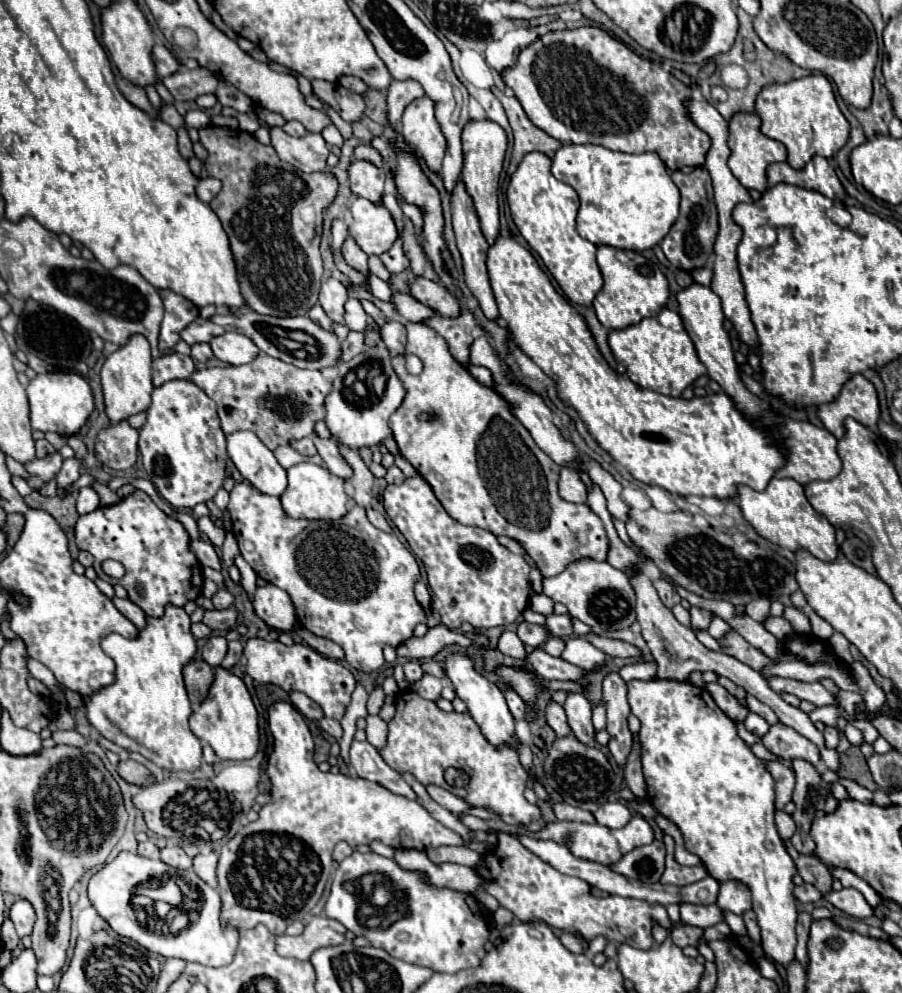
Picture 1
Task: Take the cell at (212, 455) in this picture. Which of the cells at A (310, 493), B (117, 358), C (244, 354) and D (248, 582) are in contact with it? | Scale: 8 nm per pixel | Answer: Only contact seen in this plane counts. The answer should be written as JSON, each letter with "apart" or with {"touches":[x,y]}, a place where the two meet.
{"A":"apart","B":{"touches":[151,399]},"C":"apart","D":"apart"}

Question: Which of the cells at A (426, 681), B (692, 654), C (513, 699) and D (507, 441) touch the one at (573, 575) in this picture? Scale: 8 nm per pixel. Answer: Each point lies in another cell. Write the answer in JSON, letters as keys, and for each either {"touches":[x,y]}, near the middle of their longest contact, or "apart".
{"A":"apart","B":{"touches":[635,597]},"C":"apart","D":{"touches":[576,559]}}

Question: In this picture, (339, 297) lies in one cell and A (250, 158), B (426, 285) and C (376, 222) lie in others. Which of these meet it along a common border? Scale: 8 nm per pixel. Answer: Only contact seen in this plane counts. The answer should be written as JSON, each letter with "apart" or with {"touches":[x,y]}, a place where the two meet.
{"A":{"touches":[319,290]},"B":"apart","C":"apart"}

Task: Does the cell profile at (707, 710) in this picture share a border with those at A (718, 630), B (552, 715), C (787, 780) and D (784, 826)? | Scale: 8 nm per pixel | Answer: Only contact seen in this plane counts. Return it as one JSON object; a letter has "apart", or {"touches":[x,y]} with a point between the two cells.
{"A":"apart","B":"apart","C":{"touches":[774,782]},"D":{"touches":[776,827]}}

